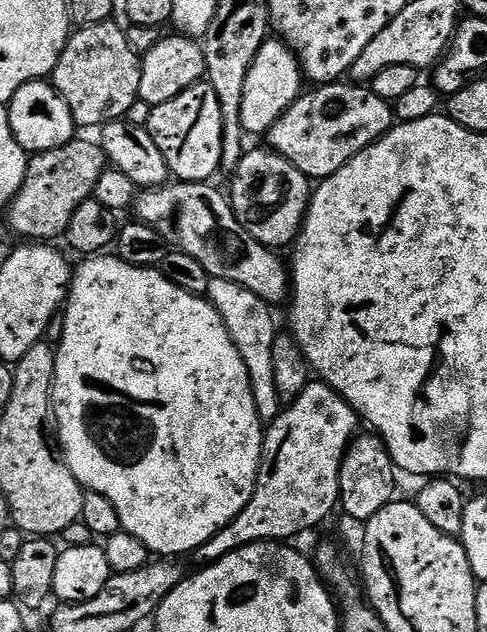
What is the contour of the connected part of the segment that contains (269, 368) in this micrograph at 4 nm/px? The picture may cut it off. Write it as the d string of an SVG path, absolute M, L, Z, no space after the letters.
M220 278L211 279L206 297L219 309L225 328L229 328L229 336L233 344L237 344L237 352L241 352L241 360L245 360L259 418L264 424L269 424L281 409L277 388L273 385L273 340L277 327L275 327L275 318L271 315L272 307L263 302L261 296L249 292L249 288L233 280Z

